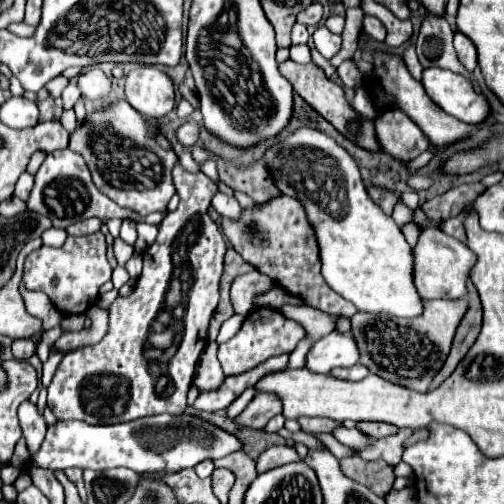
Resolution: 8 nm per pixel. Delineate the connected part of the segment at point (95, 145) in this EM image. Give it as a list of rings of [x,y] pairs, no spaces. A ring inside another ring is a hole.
[[[117,99],[89,113],[71,133],[69,149],[85,159],[93,183],[101,193],[119,207],[127,207],[141,217],[153,211],[165,211],[169,199],[175,195],[171,169],[177,155],[169,139],[161,131],[151,129],[147,119],[143,119],[125,99]]]

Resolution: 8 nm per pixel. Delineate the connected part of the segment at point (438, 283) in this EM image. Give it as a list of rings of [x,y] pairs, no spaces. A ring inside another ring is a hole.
[[[423,229],[417,245],[413,247],[413,283],[423,299],[461,299],[467,295],[465,283],[469,281],[469,269],[473,267],[473,253],[465,243],[445,235],[441,229]]]

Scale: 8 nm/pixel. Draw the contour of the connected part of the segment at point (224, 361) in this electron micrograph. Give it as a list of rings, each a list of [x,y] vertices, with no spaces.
[[[255,307],[245,317],[237,335],[219,345],[219,363],[221,363],[225,375],[239,375],[239,373],[245,373],[245,371],[257,367],[259,363],[267,361],[269,357],[283,355],[283,353],[293,353],[297,343],[305,337],[307,337],[307,333],[305,333],[303,325],[285,317],[279,309]]]

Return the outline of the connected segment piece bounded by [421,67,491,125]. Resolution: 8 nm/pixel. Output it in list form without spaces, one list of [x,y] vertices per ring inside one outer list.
[[[441,67],[425,69],[421,83],[435,105],[463,123],[477,125],[491,113],[487,99],[477,95],[469,81],[453,71]]]

